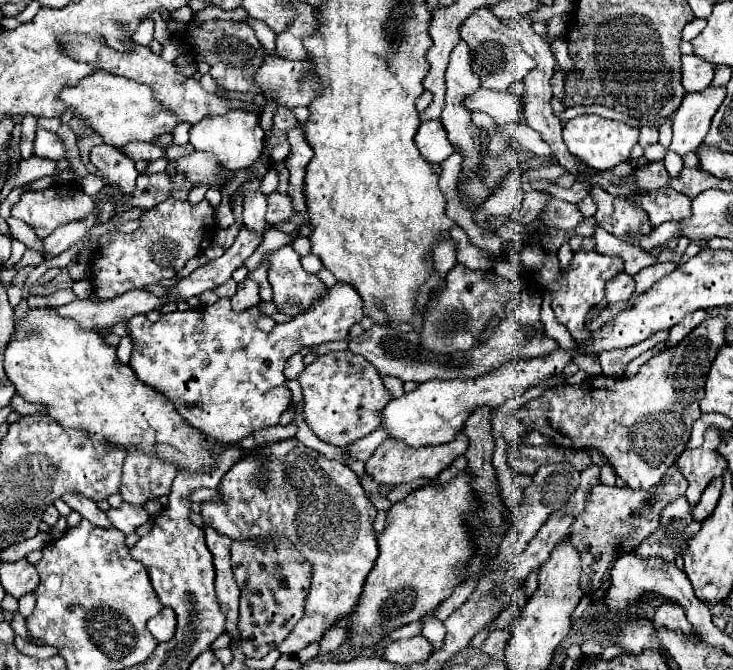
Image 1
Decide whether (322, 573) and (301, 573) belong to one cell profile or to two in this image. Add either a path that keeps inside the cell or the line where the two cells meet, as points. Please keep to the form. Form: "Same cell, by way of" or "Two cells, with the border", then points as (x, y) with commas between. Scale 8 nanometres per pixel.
Two cells, with the border (261, 537), (287, 539), (295, 545), (295, 548), (311, 565), (312, 580), (308, 596), (304, 601), (303, 617), (294, 627)

